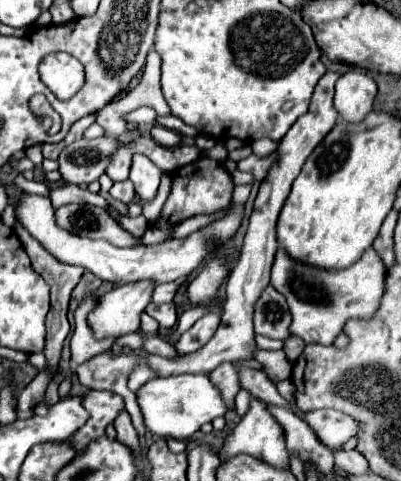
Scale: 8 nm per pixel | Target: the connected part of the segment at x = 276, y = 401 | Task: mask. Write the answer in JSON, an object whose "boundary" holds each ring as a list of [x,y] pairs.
{"boundary":[[[236,366],[238,368],[238,374],[240,374],[240,382],[246,390],[250,390],[252,396],[260,398],[262,402],[266,404],[272,404],[272,406],[282,406],[282,408],[288,408],[290,412],[294,412],[296,416],[300,416],[300,408],[288,400],[284,400],[276,386],[268,380],[268,376],[260,370],[250,370],[250,368],[242,368],[242,366]]]}

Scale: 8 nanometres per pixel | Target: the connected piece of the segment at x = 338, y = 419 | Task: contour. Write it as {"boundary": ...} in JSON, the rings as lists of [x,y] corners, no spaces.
{"boundary":[[[314,410],[314,412],[306,412],[302,416],[302,420],[308,422],[310,428],[314,428],[316,436],[328,448],[342,446],[352,436],[356,436],[358,430],[360,430],[360,422],[358,420],[354,420],[352,416],[348,416],[344,412],[338,412],[338,410]]]}

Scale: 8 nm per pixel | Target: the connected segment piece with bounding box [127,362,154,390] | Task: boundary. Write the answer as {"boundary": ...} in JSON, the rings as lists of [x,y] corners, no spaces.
{"boundary":[[[142,362],[142,364],[138,364],[138,366],[134,368],[134,372],[132,372],[132,376],[129,377],[127,385],[130,390],[138,390],[138,388],[148,382],[150,378],[154,378],[154,372],[152,372],[150,368],[146,368],[146,364]]]}

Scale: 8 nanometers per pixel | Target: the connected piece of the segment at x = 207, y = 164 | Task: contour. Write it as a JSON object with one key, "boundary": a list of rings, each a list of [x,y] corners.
{"boundary":[[[202,156],[196,162],[186,164],[184,168],[178,168],[176,172],[172,172],[172,178],[174,178],[172,192],[164,204],[162,216],[156,222],[156,226],[160,226],[160,228],[174,226],[174,224],[178,224],[186,218],[192,218],[196,214],[218,212],[230,204],[230,194],[232,194],[234,184],[232,184],[232,176],[226,172],[226,168],[222,168],[222,162]]]}

